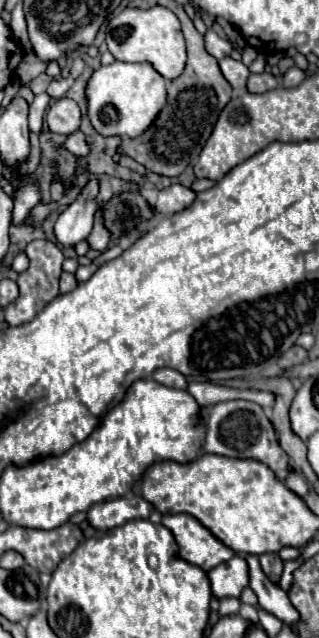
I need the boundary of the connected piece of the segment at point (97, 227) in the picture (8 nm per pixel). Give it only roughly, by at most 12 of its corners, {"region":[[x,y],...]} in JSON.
{"region":[[96,213],[94,229],[88,235],[88,245],[104,253],[108,249],[110,233]]}

